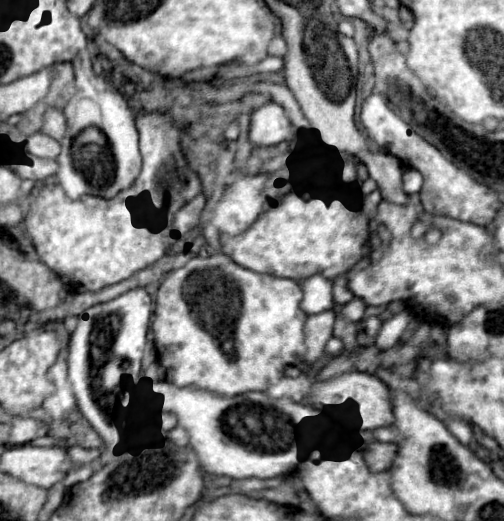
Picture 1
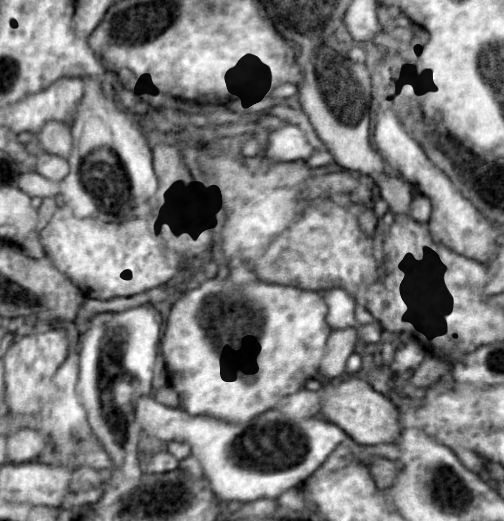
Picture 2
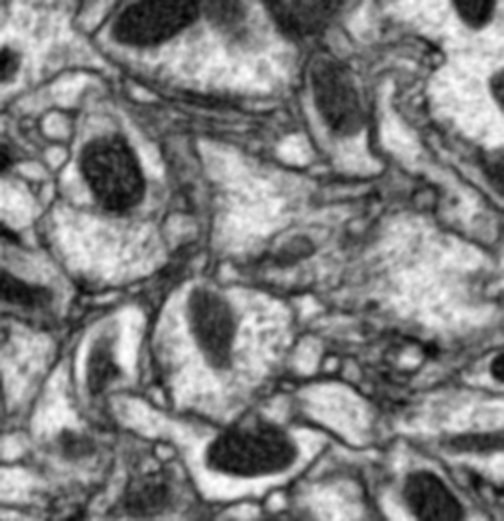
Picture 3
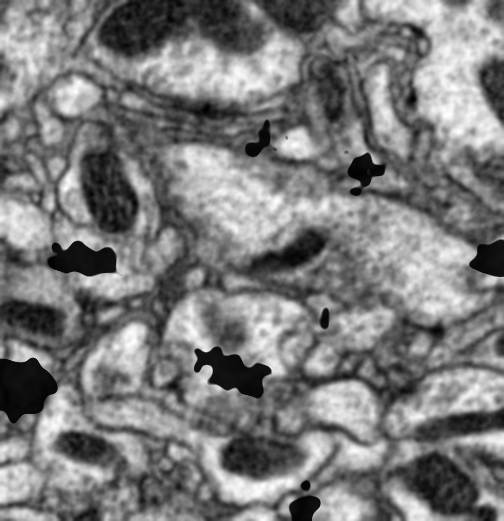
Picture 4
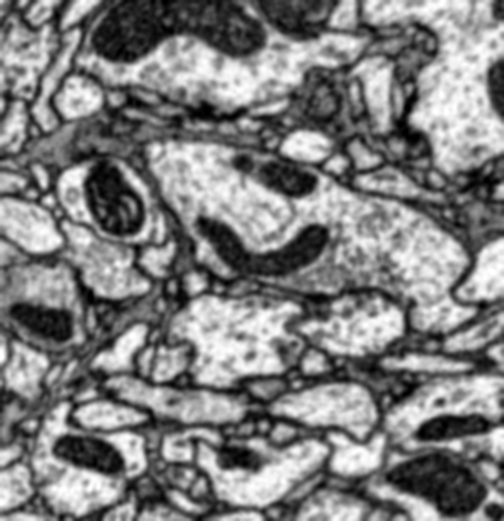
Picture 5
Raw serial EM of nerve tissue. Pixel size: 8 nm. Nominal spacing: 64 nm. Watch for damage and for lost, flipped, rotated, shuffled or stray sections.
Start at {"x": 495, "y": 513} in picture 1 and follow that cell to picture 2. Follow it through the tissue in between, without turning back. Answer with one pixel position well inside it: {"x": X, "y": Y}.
{"x": 440, "y": 498}

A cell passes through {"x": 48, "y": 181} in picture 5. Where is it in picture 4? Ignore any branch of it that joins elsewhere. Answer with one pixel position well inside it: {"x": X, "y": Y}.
{"x": 38, "y": 167}

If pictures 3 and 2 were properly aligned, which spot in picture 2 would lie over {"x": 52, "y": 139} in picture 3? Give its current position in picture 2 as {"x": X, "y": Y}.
{"x": 51, "y": 152}

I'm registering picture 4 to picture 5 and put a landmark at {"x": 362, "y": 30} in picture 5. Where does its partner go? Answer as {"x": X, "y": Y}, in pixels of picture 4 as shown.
{"x": 362, "y": 24}

